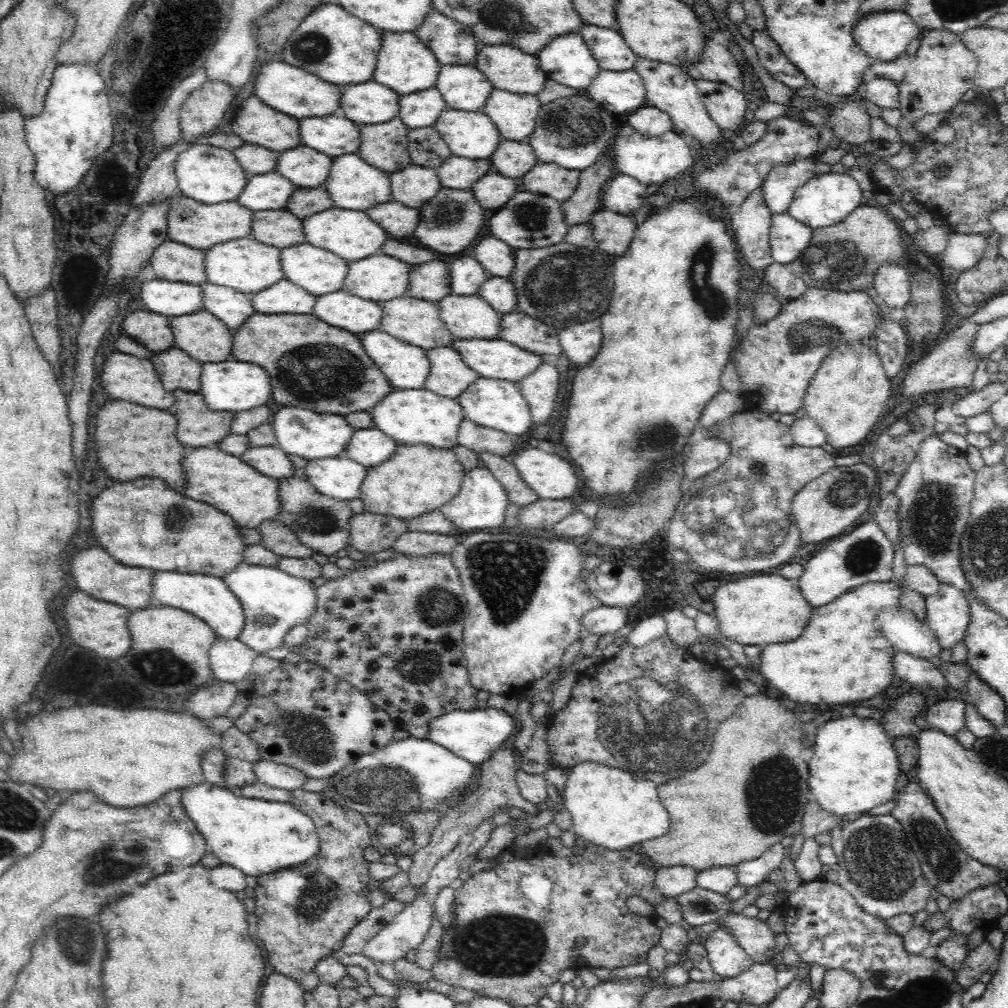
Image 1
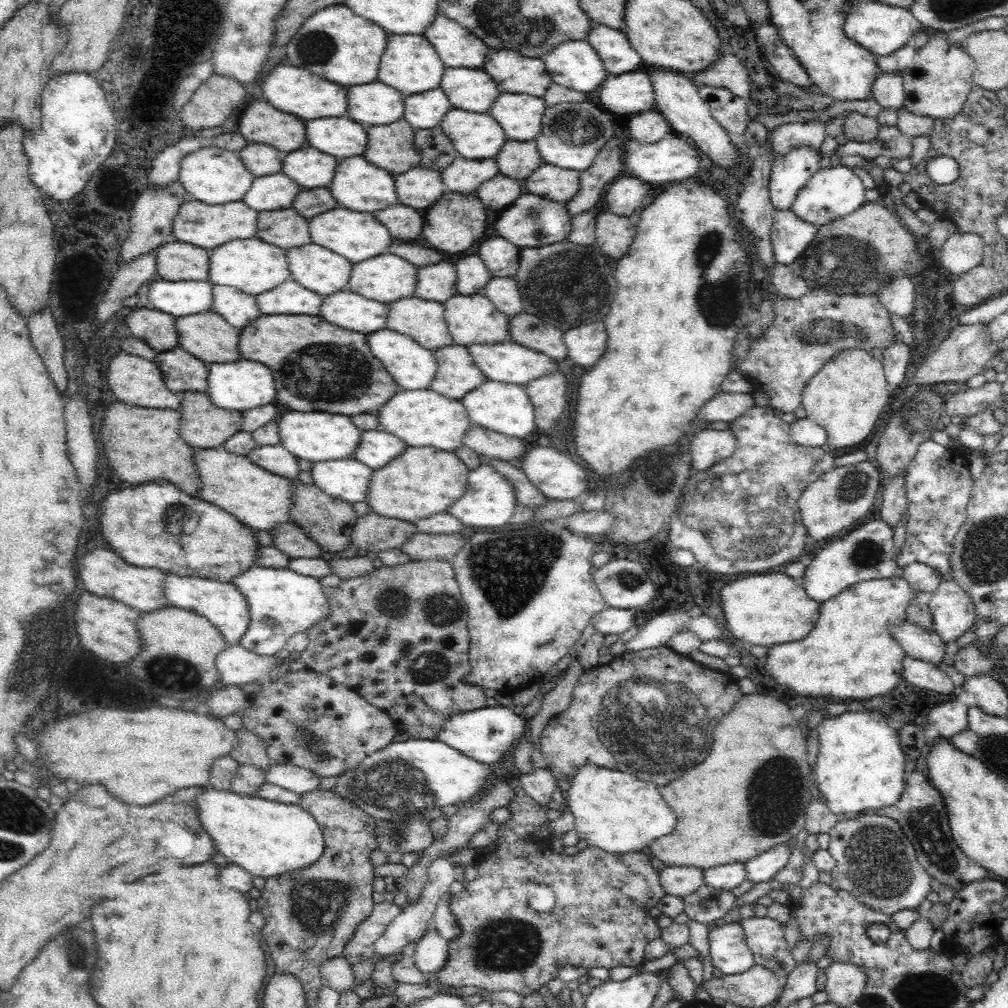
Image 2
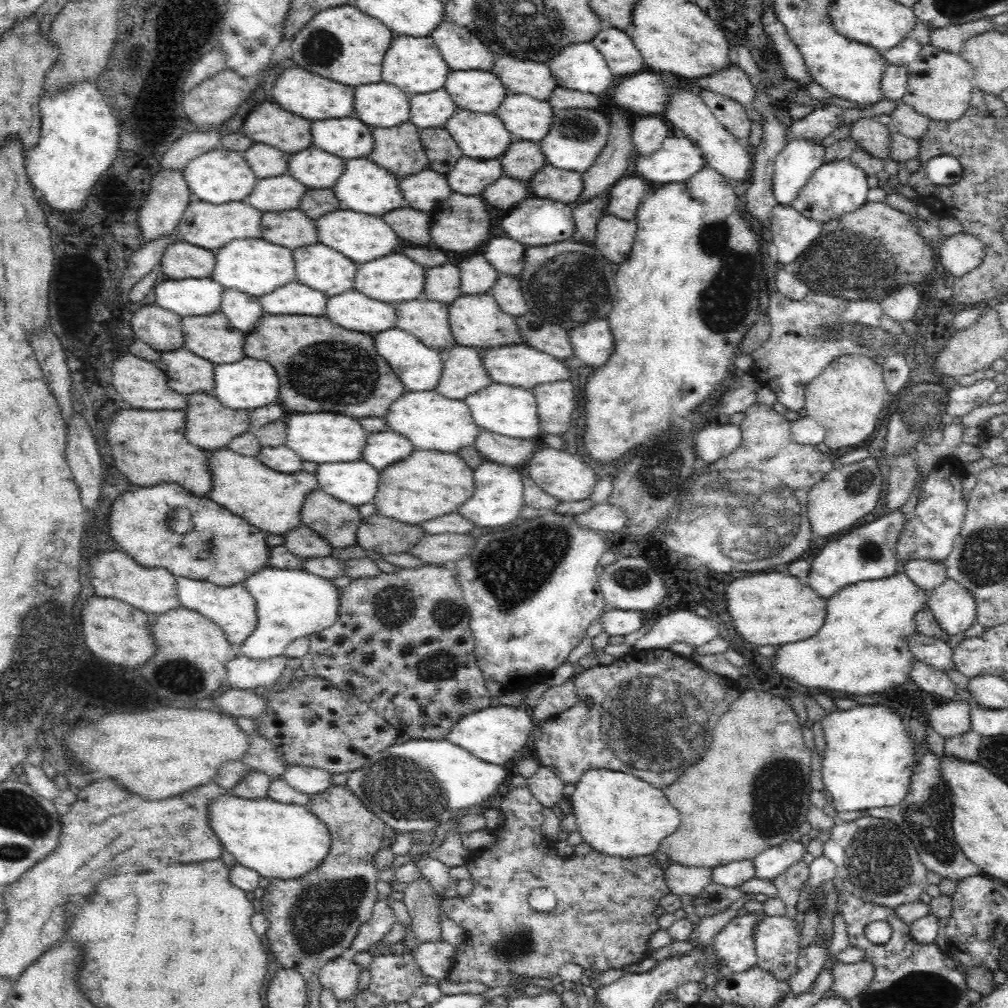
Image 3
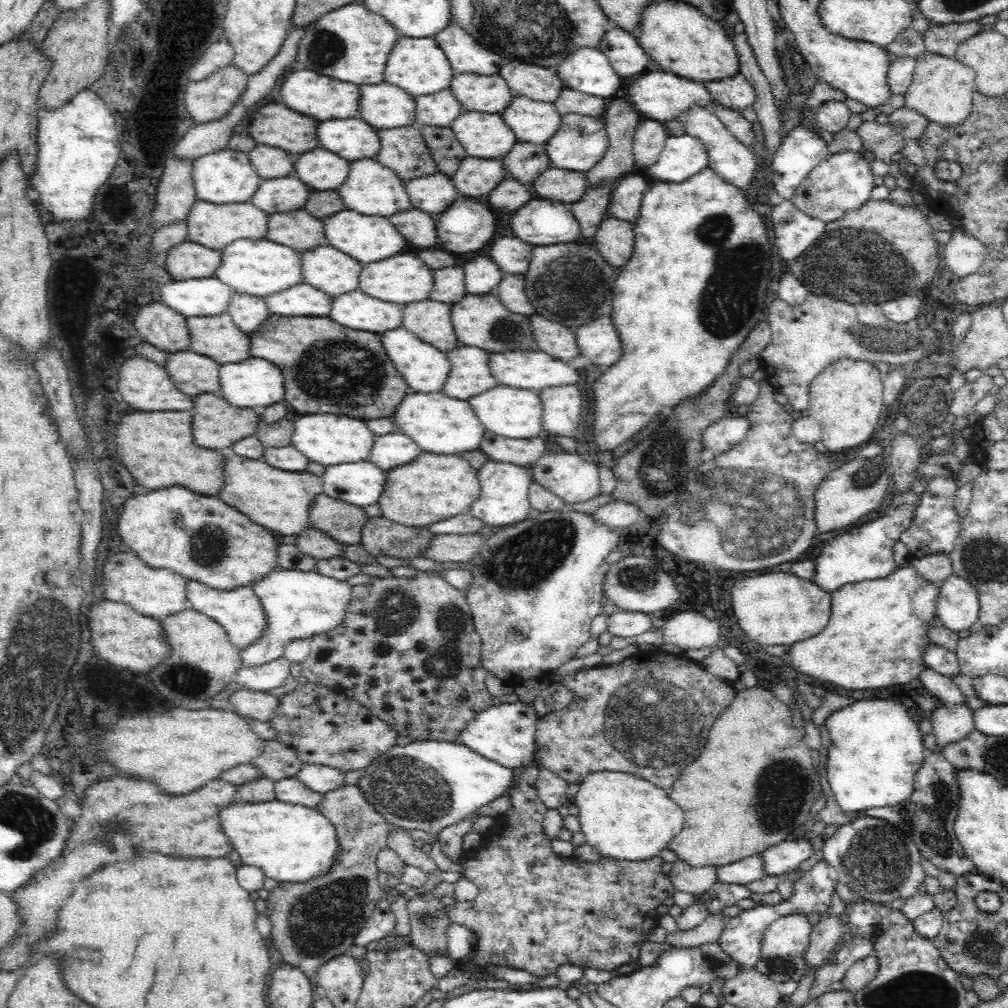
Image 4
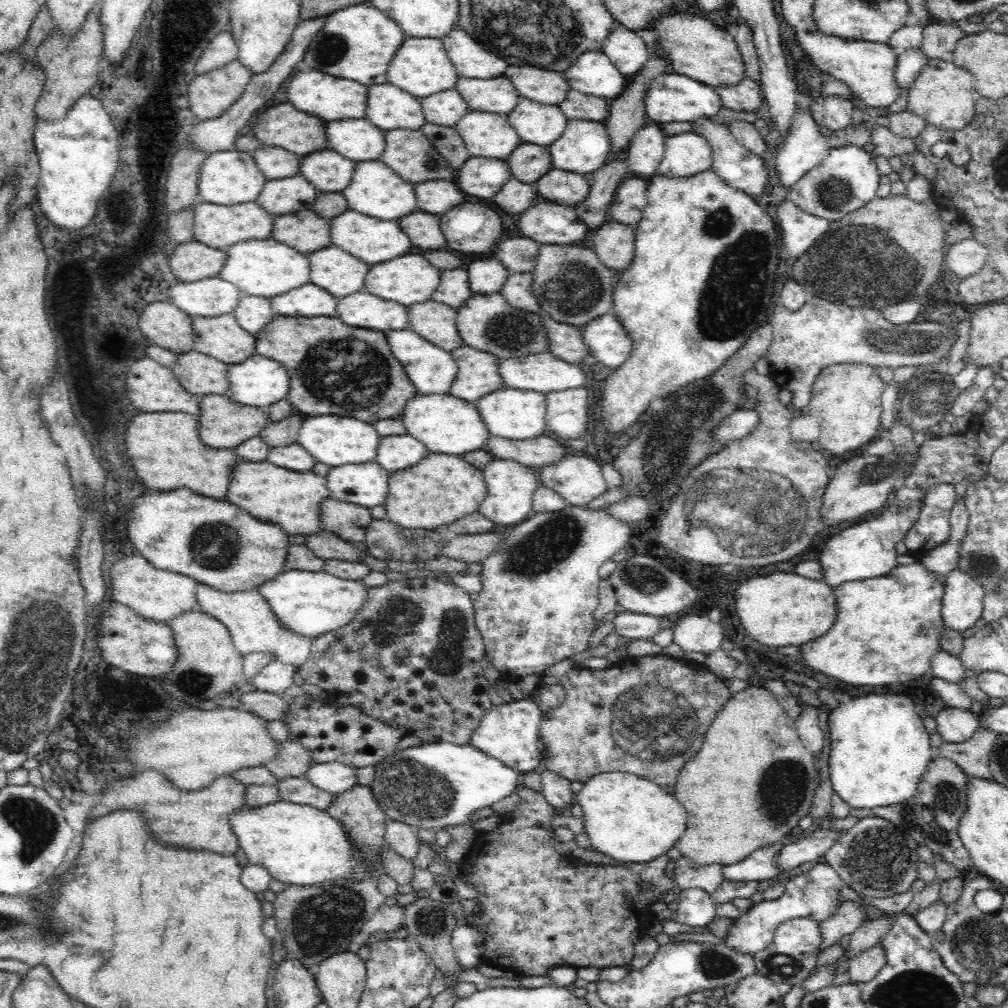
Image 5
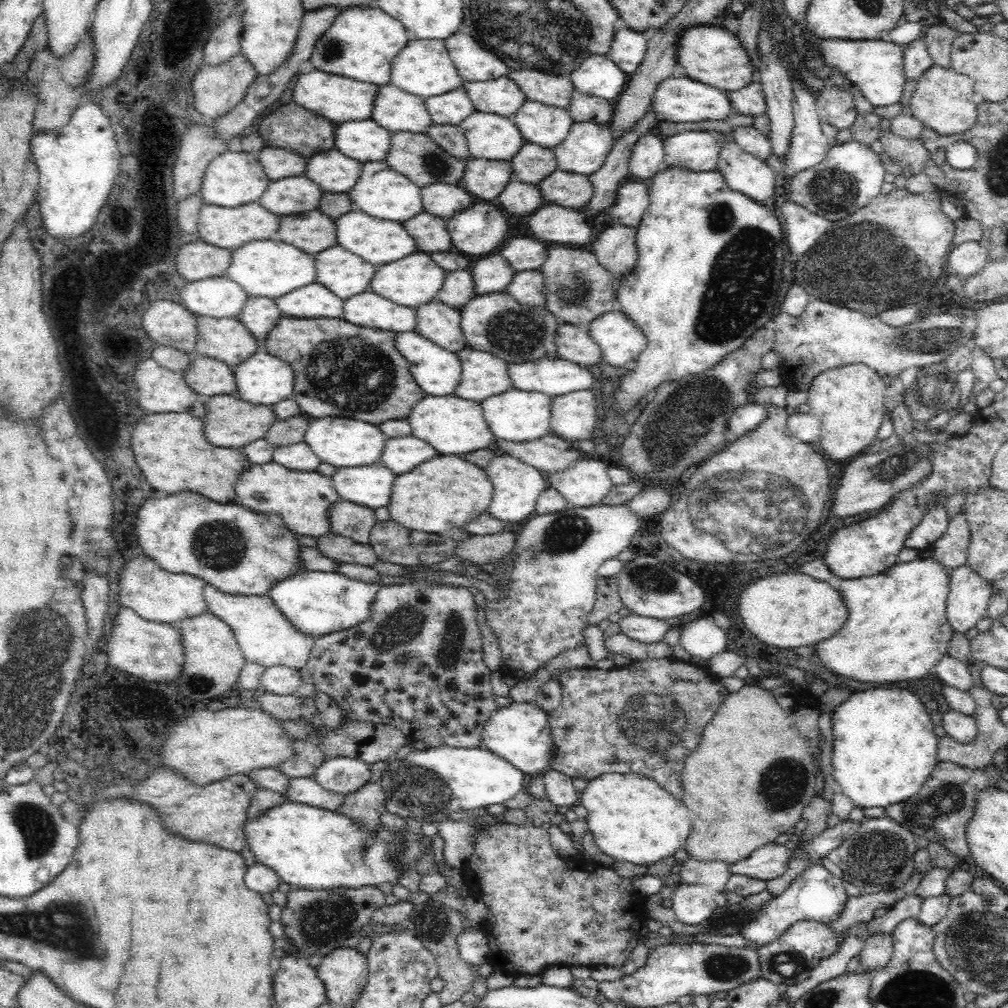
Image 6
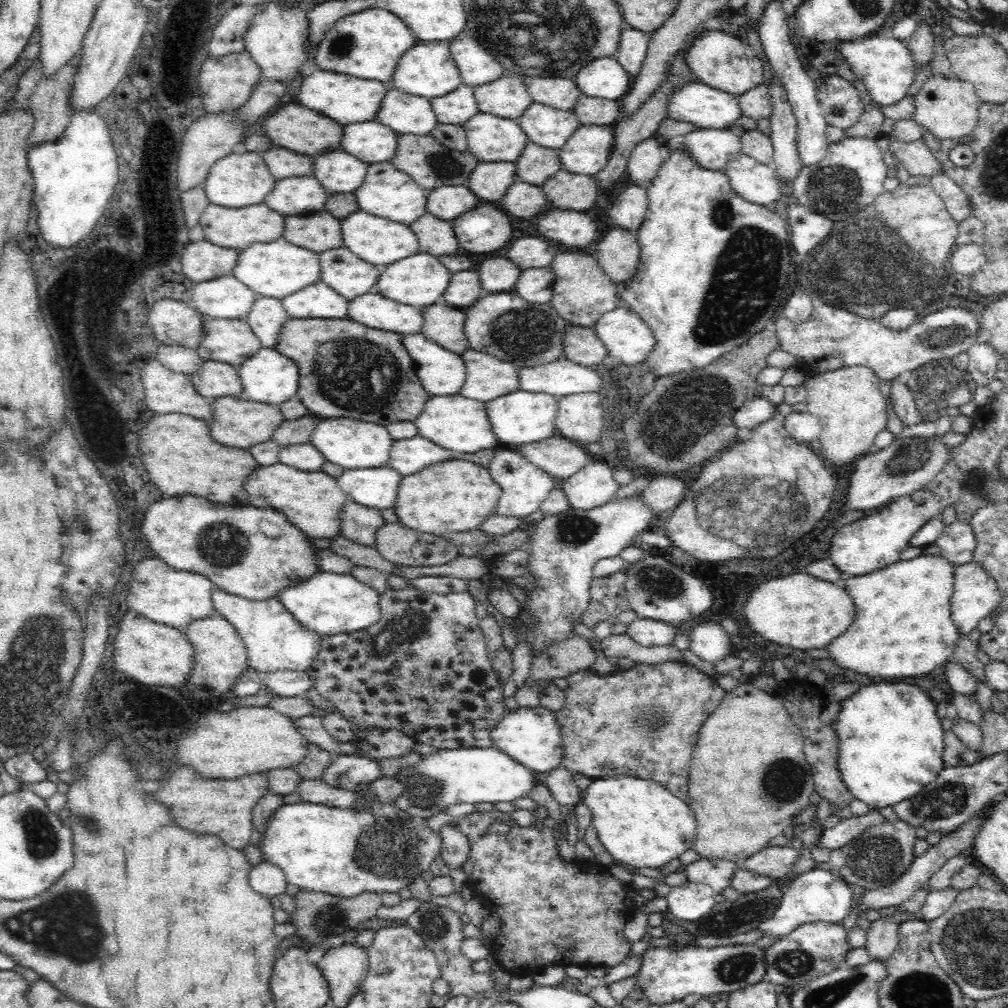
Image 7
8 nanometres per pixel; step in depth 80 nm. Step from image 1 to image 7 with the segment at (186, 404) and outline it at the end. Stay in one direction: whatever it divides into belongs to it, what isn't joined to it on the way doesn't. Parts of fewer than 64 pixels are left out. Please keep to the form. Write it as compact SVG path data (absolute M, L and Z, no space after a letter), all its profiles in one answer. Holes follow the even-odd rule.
M225 396L212 400L213 420L209 422L211 437L218 443L237 449L249 449L273 438L274 433L284 422L282 411L278 406L253 402L238 396Z

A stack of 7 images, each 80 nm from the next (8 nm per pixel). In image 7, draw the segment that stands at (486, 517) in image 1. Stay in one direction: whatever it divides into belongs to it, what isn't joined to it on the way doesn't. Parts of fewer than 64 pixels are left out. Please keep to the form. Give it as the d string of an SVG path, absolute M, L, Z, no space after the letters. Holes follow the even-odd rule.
M500 450L495 452L487 467L497 486L502 489L502 496L495 508L495 513L502 516L524 517L539 510L542 502L548 498L552 490L560 488L559 480L532 464L521 452Z

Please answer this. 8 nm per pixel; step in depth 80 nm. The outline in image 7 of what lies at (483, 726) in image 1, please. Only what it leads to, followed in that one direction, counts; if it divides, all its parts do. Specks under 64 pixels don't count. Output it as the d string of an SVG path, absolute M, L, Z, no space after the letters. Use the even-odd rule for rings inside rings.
M542 705L536 708L520 707L515 712L504 712L499 723L492 728L491 740L493 746L509 758L542 775L560 766L563 759L563 742L555 713Z

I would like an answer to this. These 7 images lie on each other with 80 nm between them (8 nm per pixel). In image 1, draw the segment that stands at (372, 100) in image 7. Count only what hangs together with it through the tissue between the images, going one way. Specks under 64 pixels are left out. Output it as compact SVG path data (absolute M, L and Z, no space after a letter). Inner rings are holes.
M281 57L270 60L260 70L260 74L256 78L256 86L254 86L256 96L261 102L267 104L273 110L296 118L298 121L306 117L341 115L341 108L338 108L336 104L341 104L342 88L342 86L326 82L296 65L290 66Z

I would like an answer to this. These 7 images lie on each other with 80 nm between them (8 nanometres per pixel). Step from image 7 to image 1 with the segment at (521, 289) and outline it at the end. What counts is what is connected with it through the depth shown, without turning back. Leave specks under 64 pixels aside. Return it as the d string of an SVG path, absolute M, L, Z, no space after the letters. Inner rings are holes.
M488 276L478 293L502 315L517 311L517 290L511 277Z

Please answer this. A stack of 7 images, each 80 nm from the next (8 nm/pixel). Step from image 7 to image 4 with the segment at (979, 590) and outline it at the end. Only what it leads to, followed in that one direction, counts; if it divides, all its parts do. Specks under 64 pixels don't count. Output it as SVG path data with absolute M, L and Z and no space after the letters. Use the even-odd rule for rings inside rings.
M948 576L939 587L936 618L952 632L960 632L978 622L979 592L959 576Z

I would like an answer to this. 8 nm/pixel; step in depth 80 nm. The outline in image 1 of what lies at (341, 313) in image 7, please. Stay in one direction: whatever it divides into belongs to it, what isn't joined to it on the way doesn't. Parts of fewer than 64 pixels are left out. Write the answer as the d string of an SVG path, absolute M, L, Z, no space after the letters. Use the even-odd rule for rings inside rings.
M286 278L279 280L276 284L257 292L251 296L253 310L260 314L312 314L312 304L315 304L317 297L303 288L296 286Z

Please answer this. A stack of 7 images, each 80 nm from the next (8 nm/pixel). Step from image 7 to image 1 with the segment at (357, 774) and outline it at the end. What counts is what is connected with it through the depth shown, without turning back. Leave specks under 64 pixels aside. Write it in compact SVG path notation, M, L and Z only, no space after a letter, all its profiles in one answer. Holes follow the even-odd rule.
M260 759L253 764L257 780L271 786L292 792L303 789L303 785L309 779L302 771L290 766L281 765L272 761Z

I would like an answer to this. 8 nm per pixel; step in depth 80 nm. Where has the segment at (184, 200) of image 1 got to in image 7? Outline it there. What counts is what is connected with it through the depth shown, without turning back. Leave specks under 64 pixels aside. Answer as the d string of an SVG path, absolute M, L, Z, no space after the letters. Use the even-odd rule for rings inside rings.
M210 203L202 213L199 223L204 228L205 238L222 248L238 251L248 245L275 241L283 237L286 216L273 211L266 203L246 205L244 208L226 208Z

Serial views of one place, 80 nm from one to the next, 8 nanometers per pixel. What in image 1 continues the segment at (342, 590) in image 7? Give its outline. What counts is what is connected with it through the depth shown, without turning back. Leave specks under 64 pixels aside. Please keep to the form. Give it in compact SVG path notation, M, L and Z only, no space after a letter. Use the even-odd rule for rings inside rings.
M242 562L223 579L244 609L245 623L239 639L259 655L266 655L282 646L288 631L296 625L306 625L309 616L316 610L317 591L312 580L292 576L278 567Z

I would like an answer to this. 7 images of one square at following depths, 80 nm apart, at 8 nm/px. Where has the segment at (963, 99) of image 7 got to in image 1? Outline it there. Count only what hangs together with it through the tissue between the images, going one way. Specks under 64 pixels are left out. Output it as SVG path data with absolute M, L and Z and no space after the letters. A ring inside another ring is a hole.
M937 29L922 38L911 67L898 83L902 120L897 131L905 142L914 143L921 135L912 127L916 120L927 114L947 115L958 103L962 103L962 96L974 87L972 80L977 66L976 55L966 48L960 34Z

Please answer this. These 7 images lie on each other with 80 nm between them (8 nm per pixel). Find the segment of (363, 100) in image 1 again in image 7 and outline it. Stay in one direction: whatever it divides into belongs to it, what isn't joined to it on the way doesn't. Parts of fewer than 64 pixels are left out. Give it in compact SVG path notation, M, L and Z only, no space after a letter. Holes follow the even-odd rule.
M391 87L381 100L377 119L399 135L426 136L438 126L431 99Z

